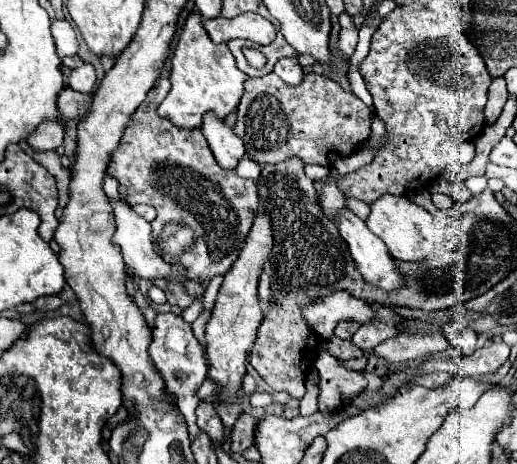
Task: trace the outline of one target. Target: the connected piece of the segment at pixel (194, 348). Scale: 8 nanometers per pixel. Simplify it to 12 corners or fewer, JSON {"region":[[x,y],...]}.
{"region":[[157,315],[149,355],[195,421],[207,361],[191,325]]}

